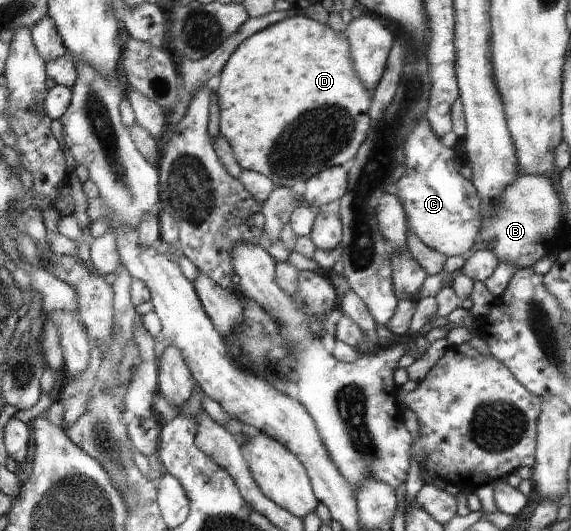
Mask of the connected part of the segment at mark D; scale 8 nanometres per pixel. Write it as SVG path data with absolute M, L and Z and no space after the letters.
M306 16L289 17L244 39L236 47L236 51L228 57L228 61L224 63L224 69L222 69L218 81L219 85L215 92L218 107L220 107L219 134L224 135L224 139L231 144L232 151L235 151L235 159L243 167L243 170L260 173L279 187L292 188L296 183L307 182L308 179L328 167L348 166L355 160L359 148L363 146L363 142L370 134L370 116L367 112L371 110L373 93L364 87L364 83L356 75L355 67L352 67L351 51L346 36L332 31L327 24L322 25Z

